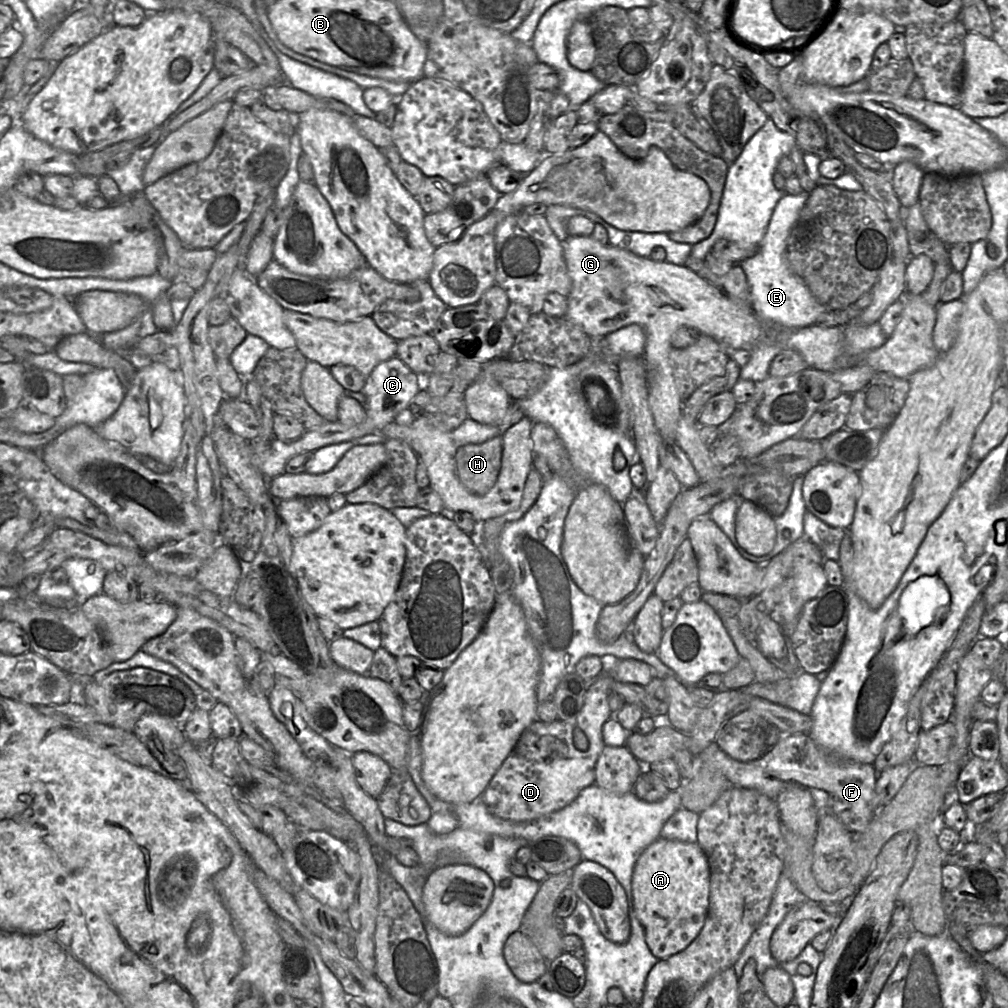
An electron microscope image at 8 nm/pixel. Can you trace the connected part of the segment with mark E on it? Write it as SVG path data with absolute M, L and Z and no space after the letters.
M810 193L784 194L778 201L766 233L757 250L740 265L746 275L750 289L751 307L765 325L784 329L799 329L815 324L817 318L828 310L819 303L809 289L787 264L785 249L792 229L796 225L801 209Z

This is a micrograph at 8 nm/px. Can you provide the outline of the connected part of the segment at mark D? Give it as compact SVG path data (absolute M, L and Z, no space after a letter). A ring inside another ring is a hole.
M602 672L589 683L583 706L574 720L556 719L547 723L536 719L522 732L513 750L482 794L482 800L492 815L513 822L536 820L566 807L584 788L594 784L595 763L605 746L603 725L615 715L608 705L608 696L612 692L611 679L609 673Z

